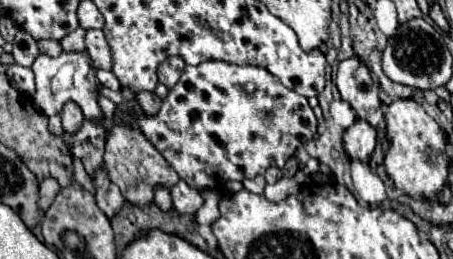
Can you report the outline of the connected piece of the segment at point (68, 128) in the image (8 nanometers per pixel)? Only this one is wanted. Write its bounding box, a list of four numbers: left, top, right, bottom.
[60,103,84,135]

